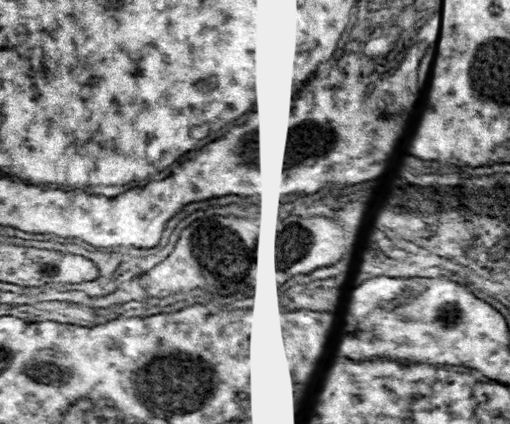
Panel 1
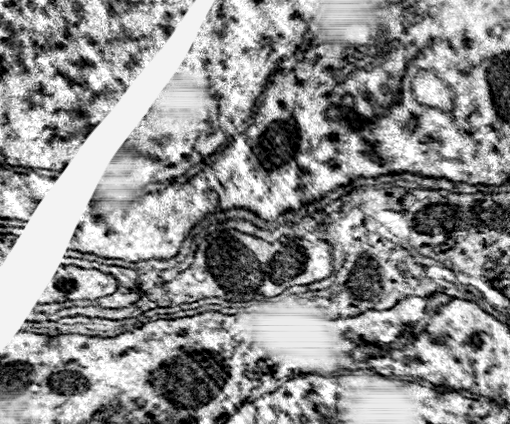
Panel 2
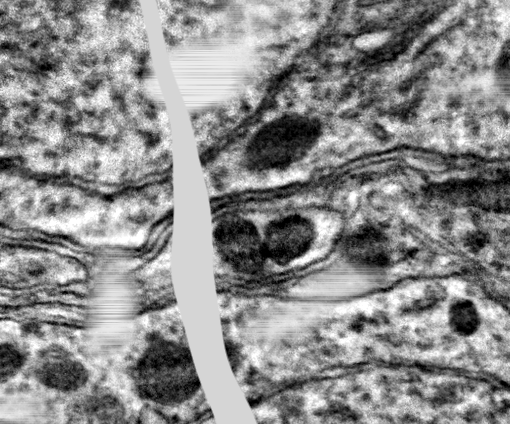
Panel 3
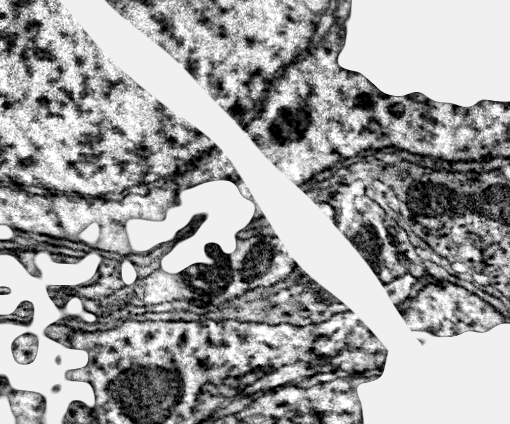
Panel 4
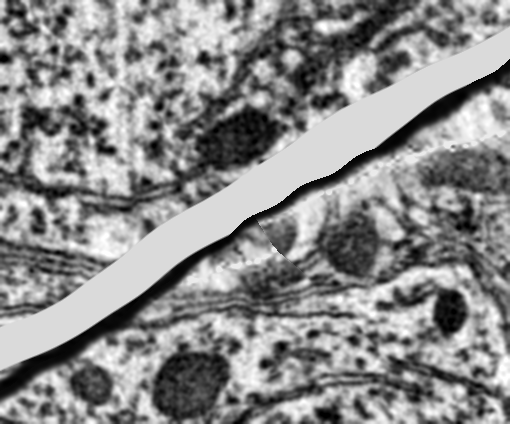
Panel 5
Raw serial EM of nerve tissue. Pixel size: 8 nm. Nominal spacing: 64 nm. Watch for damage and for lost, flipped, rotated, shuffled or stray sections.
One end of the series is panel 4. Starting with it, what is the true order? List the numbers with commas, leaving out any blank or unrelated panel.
4, 2, 1, 3, 5

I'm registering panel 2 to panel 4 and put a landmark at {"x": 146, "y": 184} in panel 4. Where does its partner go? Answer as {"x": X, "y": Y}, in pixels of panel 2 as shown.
{"x": 164, "y": 180}

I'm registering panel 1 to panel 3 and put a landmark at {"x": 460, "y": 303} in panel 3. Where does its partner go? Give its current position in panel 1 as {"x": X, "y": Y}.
{"x": 446, "y": 302}

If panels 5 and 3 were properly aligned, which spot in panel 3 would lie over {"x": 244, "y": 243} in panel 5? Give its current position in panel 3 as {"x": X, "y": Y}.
{"x": 254, "y": 214}

